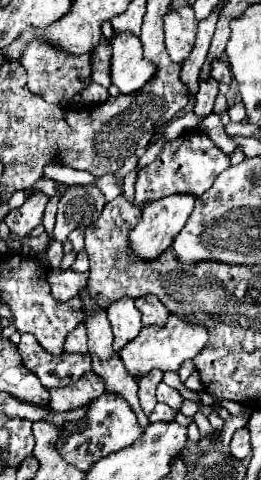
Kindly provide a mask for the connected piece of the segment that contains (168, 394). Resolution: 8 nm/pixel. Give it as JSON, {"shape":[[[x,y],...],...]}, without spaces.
{"shape":[[[161,382],[161,384],[157,386],[157,400],[159,400],[159,402],[165,402],[165,404],[177,408],[177,410],[179,410],[179,406],[181,406],[181,402],[183,402],[179,390],[167,386],[165,382]]]}

